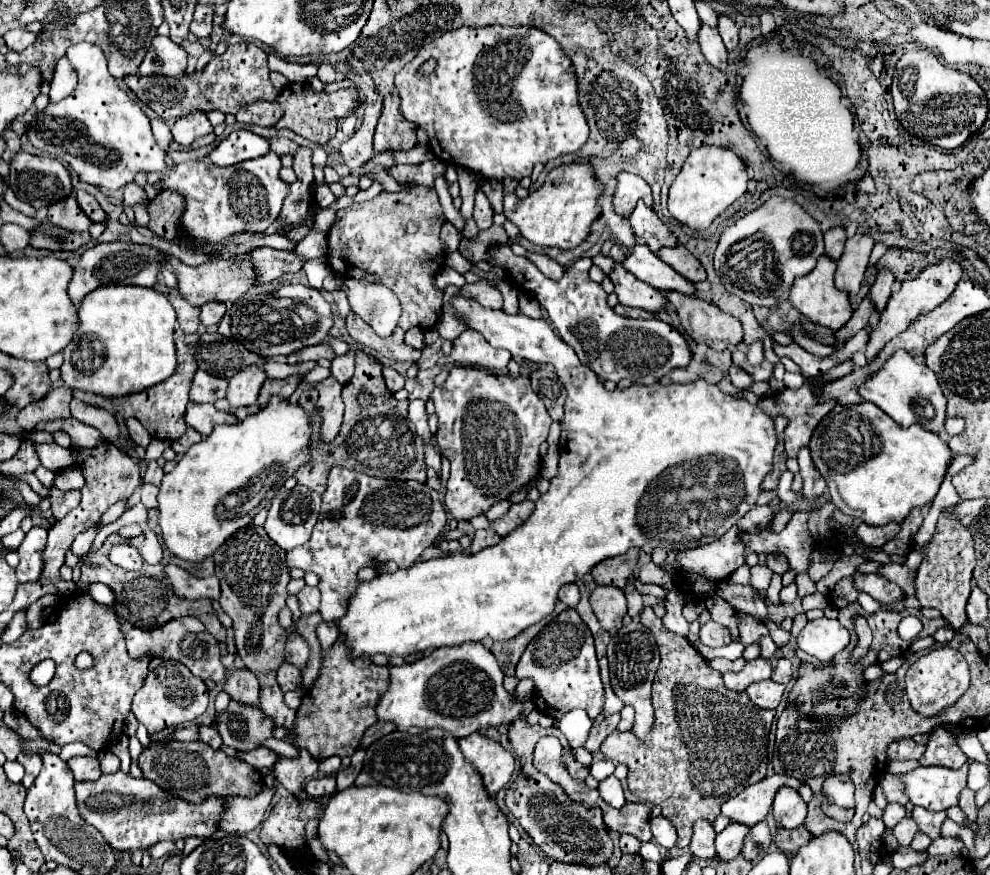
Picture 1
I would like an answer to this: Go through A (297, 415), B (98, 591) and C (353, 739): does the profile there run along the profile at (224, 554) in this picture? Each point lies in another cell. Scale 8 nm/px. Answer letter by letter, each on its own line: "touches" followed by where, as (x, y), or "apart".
A: touches (230, 536)
B: apart
C: touches (293, 727)

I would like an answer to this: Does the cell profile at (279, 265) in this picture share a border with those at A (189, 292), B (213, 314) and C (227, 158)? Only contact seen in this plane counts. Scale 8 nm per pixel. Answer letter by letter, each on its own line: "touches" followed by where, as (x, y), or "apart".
A: touches (253, 268)
B: apart
C: apart

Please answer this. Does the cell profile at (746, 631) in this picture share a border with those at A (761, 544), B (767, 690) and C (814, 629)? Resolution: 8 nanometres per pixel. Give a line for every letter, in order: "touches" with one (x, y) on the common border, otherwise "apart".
A: apart
B: apart
C: apart

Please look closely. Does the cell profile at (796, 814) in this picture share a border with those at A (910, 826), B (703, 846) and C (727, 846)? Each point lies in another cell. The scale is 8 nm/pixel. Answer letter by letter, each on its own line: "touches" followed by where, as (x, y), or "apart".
A: apart
B: apart
C: apart

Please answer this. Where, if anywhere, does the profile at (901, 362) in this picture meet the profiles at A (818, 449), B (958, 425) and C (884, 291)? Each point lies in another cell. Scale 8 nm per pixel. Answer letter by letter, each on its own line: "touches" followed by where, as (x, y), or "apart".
A: touches (898, 424)
B: touches (944, 425)
C: apart

